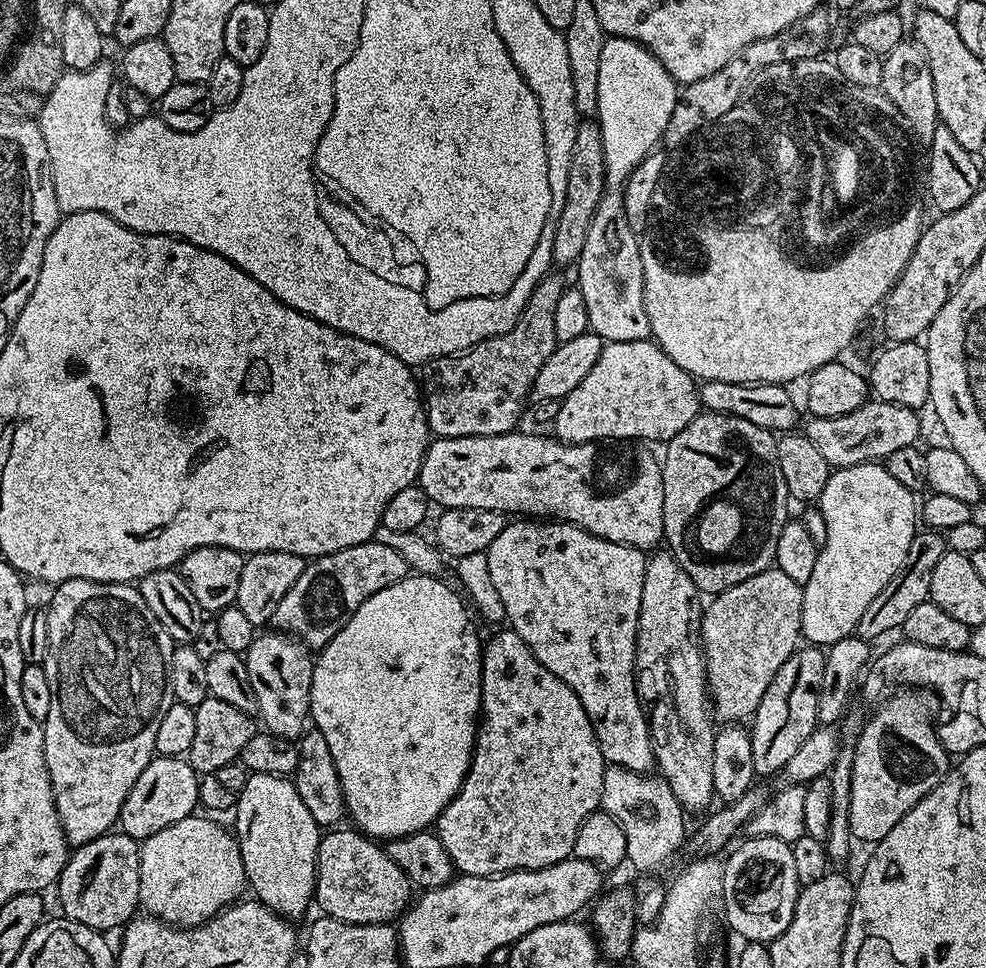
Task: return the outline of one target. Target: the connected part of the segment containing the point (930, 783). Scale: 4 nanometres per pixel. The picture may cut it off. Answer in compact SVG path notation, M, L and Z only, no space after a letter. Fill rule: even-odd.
M920 690L893 691L869 720L867 717L856 736L854 770L850 778L850 830L857 841L865 840L868 846L886 838L886 834L890 834L890 830L902 822L905 814L915 804L922 802L922 798L926 798L926 794L930 794L938 782L944 780L949 770L950 754L936 733L933 705L931 708L924 696L927 695Z

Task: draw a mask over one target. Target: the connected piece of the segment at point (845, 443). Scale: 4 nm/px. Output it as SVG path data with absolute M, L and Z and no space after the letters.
M872 398L850 414L834 418L812 416L808 421L804 420L802 435L810 438L814 446L818 446L829 469L849 468L859 464L883 462L887 456L894 454L894 450L913 447L920 436L920 415L917 409Z

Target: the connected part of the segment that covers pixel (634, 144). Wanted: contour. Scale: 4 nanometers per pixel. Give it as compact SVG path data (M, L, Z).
M608 36L605 44L602 46L601 62L598 69L598 102L595 112L595 119L600 125L600 137L602 138L602 150L604 151L604 192L600 195L598 206L592 215L590 222L590 234L586 234L586 246L582 246L582 254L578 263L575 265L576 271L575 283L578 285L582 294L582 299L586 302L586 312L589 315L588 326L591 331L601 337L604 342L613 340L614 342L634 342L635 340L646 340L650 336L650 322L646 318L646 306L644 305L644 275L642 268L645 266L640 254L640 242L638 233L630 226L630 222L626 218L626 210L624 209L624 184L630 178L630 174L638 166L638 162L649 159L656 148L664 139L664 131L670 122L670 118L674 114L674 106L678 102L678 85L676 80L666 70L666 66L662 66L662 62L658 62L658 58L652 53L651 48L643 48L638 42L627 40L621 36Z

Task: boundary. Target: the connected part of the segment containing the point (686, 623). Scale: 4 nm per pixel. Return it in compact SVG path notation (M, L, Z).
M660 551L648 560L648 569L644 572L642 606L636 627L636 692L648 718L648 741L652 743L652 759L659 775L668 783L685 813L703 813L714 804L714 738L717 729L712 728L714 712L710 707L704 649L700 642L702 594L694 586L690 574L678 566L671 552Z

